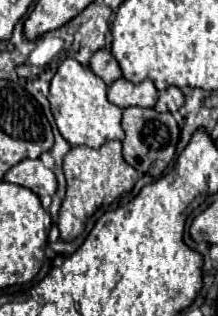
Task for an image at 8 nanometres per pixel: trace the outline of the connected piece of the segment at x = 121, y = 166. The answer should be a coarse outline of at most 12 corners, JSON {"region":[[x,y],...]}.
{"region":[[121,141],[71,147],[59,233],[73,241],[105,203],[129,193],[139,173]]}

